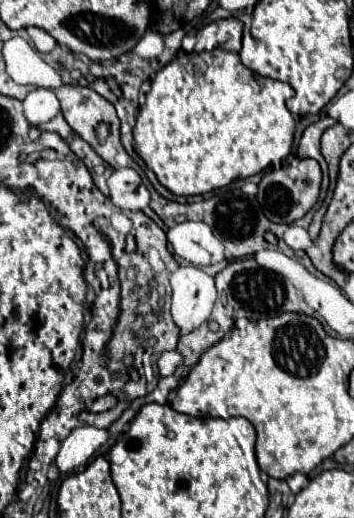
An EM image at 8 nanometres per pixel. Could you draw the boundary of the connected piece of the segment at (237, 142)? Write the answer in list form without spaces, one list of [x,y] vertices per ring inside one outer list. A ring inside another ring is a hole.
[[[213,49],[213,51],[203,51],[203,53],[189,53],[189,55],[185,55],[183,61],[173,59],[169,65],[165,65],[155,75],[155,79],[151,83],[151,91],[147,93],[147,101],[139,109],[137,123],[133,127],[133,147],[135,147],[137,155],[145,161],[145,165],[157,175],[159,183],[163,187],[167,187],[175,195],[201,195],[201,193],[207,193],[207,191],[213,191],[213,189],[221,189],[221,187],[229,185],[235,179],[245,179],[245,177],[257,175],[263,169],[279,169],[282,167],[285,157],[291,153],[293,135],[295,135],[295,121],[293,121],[289,109],[285,107],[285,101],[291,95],[293,95],[293,89],[291,89],[289,83],[275,81],[275,79],[265,79],[265,77],[263,77],[263,83],[259,83],[255,79],[255,73],[241,63],[239,53],[231,53],[231,51],[225,51],[225,49]]]

